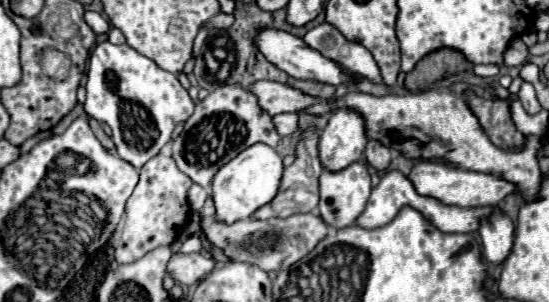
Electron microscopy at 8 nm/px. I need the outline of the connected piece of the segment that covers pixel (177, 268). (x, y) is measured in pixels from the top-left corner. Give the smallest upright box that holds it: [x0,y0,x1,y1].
[167,254,215,286]

